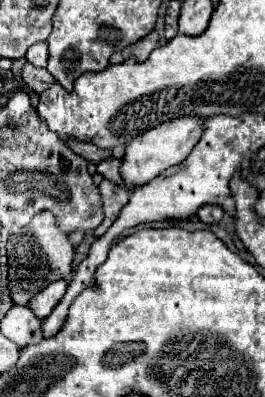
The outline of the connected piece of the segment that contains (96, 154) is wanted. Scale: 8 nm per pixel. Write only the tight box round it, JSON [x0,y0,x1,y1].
[68,140,112,164]

